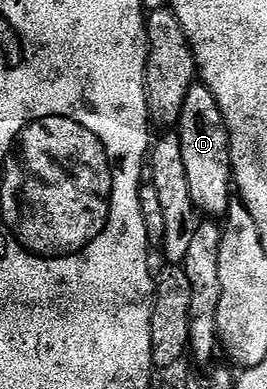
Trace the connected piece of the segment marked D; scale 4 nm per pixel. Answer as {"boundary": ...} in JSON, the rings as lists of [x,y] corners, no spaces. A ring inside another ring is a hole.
{"boundary":[[[197,84],[189,92],[177,133],[181,140],[181,156],[185,159],[185,172],[189,176],[189,196],[193,196],[196,211],[203,213],[204,210],[207,213],[204,215],[211,220],[222,219],[233,201],[231,141],[217,96],[213,96],[208,86]]]}

